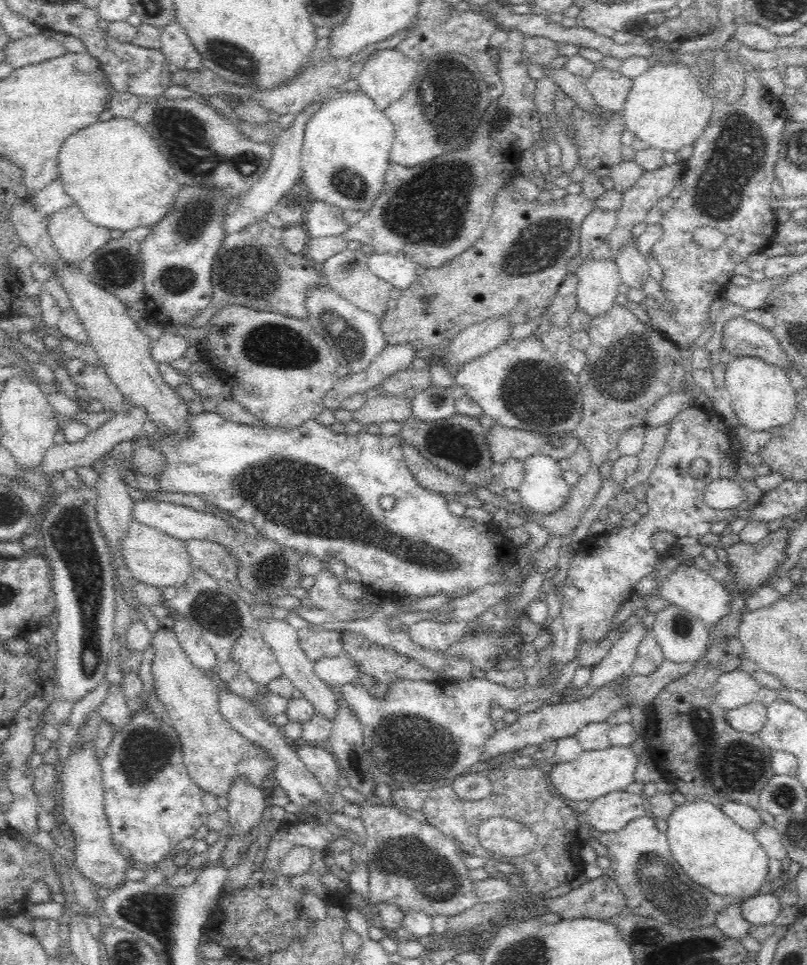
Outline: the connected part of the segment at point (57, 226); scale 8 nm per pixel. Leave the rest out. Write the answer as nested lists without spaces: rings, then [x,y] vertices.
[[[74,203],[52,214],[47,230],[62,261],[74,265],[78,265],[111,240],[110,232],[85,220],[79,206]]]

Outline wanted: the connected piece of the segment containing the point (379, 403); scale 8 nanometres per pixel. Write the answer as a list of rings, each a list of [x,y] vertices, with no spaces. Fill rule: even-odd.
[[[400,395],[368,397],[362,406],[353,412],[356,422],[364,428],[370,423],[381,425],[382,422],[404,422],[412,416],[411,399]]]

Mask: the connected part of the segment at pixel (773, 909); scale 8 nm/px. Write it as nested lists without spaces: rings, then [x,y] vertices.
[[[767,893],[763,895],[754,895],[744,902],[740,903],[741,913],[748,924],[754,926],[764,926],[774,922],[782,910],[778,901],[778,895]]]

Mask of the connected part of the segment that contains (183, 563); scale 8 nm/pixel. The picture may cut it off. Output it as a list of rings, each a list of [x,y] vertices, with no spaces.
[[[130,520],[128,528],[126,528],[126,536],[120,542],[120,552],[124,559],[124,565],[133,576],[134,582],[152,585],[160,589],[166,588],[166,586],[175,586],[179,589],[184,586],[186,580],[190,580],[194,576],[196,566],[190,561],[186,543],[173,536],[168,536],[148,524]]]

